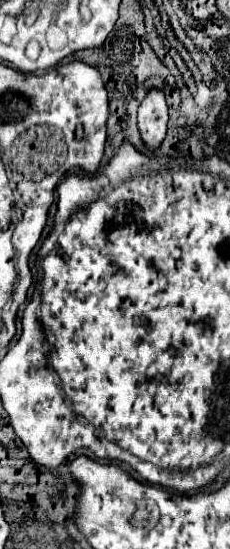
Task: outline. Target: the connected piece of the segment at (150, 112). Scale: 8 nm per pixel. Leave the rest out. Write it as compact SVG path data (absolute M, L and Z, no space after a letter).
M150 90L138 108L138 130L142 142L150 152L160 148L166 136L166 122L168 122L168 106L164 94L160 90Z

